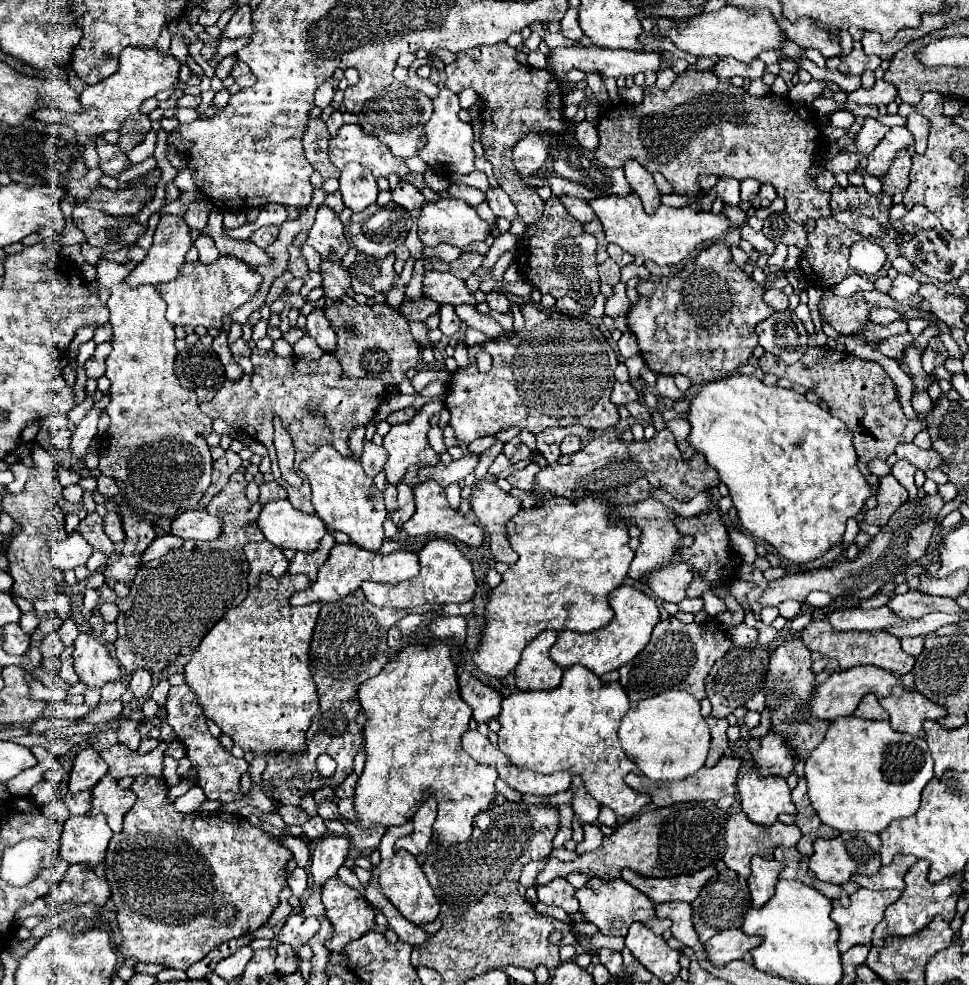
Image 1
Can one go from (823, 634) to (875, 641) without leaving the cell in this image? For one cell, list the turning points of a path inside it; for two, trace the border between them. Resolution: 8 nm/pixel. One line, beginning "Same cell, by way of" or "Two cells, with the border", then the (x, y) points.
Same cell, by way of (849, 640)

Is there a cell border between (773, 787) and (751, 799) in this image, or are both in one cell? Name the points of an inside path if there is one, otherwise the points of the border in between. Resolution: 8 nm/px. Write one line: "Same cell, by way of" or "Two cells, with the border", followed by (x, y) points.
Same cell, by way of (763, 799)

